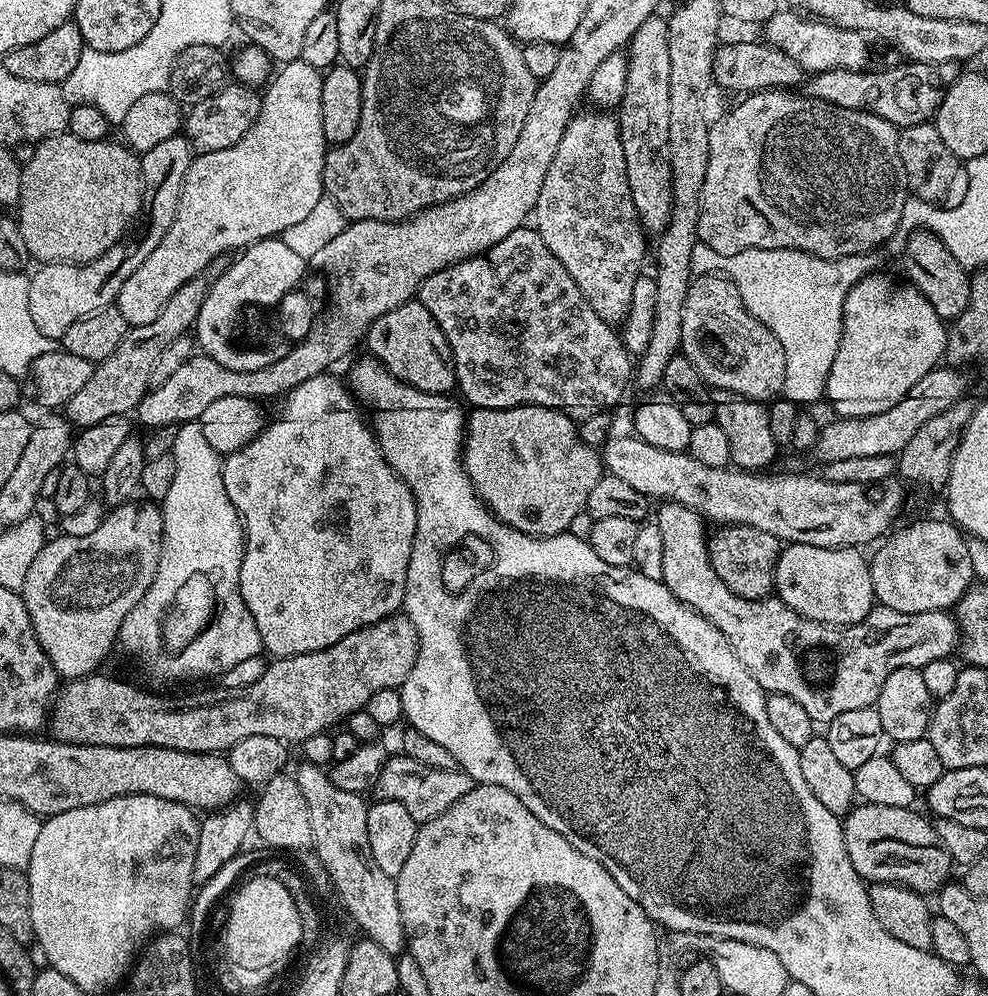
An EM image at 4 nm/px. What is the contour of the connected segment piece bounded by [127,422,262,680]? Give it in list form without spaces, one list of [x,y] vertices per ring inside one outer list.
[[[189,422],[176,428],[176,437],[172,443],[170,455],[174,462],[176,473],[174,474],[174,482],[170,482],[170,490],[166,490],[164,499],[159,505],[162,522],[164,523],[164,538],[160,549],[160,560],[156,564],[156,573],[146,590],[146,594],[140,599],[138,606],[134,606],[134,610],[130,610],[128,615],[127,623],[130,628],[132,624],[132,637],[128,640],[128,648],[132,652],[140,652],[141,662],[146,667],[153,668],[156,672],[161,672],[168,680],[188,680],[191,676],[216,676],[216,678],[220,678],[223,677],[225,672],[229,672],[234,666],[238,666],[238,662],[246,662],[246,658],[254,658],[261,655],[262,652],[260,631],[254,622],[254,614],[250,614],[250,610],[240,593],[240,571],[244,561],[244,542],[246,539],[242,518],[237,513],[235,506],[232,504],[232,499],[228,497],[228,492],[224,488],[221,453],[215,452],[210,446],[210,442],[206,442],[199,423]]]

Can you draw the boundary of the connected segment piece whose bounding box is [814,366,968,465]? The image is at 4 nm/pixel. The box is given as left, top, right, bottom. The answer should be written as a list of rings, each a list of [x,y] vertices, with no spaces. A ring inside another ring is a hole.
[[[956,366],[931,368],[922,379],[914,382],[906,396],[890,406],[890,410],[882,410],[882,414],[874,414],[861,420],[836,418],[833,419],[833,424],[825,423],[814,441],[814,453],[820,459],[819,463],[825,465],[842,462],[842,458],[895,457],[930,418],[942,414],[948,407],[965,399],[964,391],[968,388],[968,380],[960,372],[963,371]]]

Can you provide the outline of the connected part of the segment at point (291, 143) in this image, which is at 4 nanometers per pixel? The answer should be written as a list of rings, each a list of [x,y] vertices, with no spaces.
[[[299,59],[291,60],[279,71],[263,89],[254,126],[250,126],[250,130],[246,130],[246,134],[234,142],[234,146],[226,146],[226,150],[199,153],[186,170],[178,198],[178,210],[174,210],[174,222],[170,222],[170,230],[166,230],[166,234],[162,234],[162,242],[158,242],[158,246],[146,254],[146,262],[142,262],[142,266],[138,266],[138,270],[134,270],[134,274],[122,282],[122,290],[118,290],[116,295],[114,307],[129,326],[137,328],[146,326],[146,322],[154,322],[162,306],[174,298],[174,290],[186,286],[186,282],[203,274],[210,262],[225,255],[223,252],[228,252],[231,248],[243,250],[260,240],[279,237],[301,218],[306,218],[306,214],[310,214],[317,202],[325,199],[326,141],[322,134],[324,78],[321,69]]]

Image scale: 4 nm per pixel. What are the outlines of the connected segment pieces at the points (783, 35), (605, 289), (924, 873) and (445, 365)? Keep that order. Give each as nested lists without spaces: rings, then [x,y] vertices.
[[[777,10],[771,18],[764,21],[762,31],[763,39],[775,48],[781,48],[794,62],[798,62],[805,73],[815,74],[834,68],[848,70],[861,70],[860,40],[861,33],[852,32],[849,28],[840,28],[830,20],[813,18],[808,14],[801,14],[796,10]]]
[[[596,106],[577,111],[558,142],[558,154],[546,170],[540,197],[534,209],[534,227],[542,242],[550,246],[554,258],[566,266],[570,278],[582,290],[586,302],[606,323],[623,325],[630,310],[630,297],[634,282],[642,274],[644,264],[644,236],[646,229],[630,194],[630,182],[626,174],[626,154],[620,141],[620,121],[611,111]]]
[[[857,803],[852,811],[842,820],[844,826],[844,841],[846,854],[860,875],[861,880],[872,884],[900,884],[921,894],[939,893],[945,884],[949,883],[948,871],[954,868],[946,846],[938,838],[935,827],[927,824],[912,808],[898,806],[874,806],[873,804]]]
[[[419,299],[407,300],[402,306],[382,314],[382,318],[378,318],[370,326],[366,348],[367,344],[372,351],[369,352],[371,359],[418,390],[448,394],[457,387],[450,342],[446,342],[446,334],[442,334],[438,322],[434,322],[434,314],[430,314],[430,310],[426,310],[426,306],[422,306]]]

